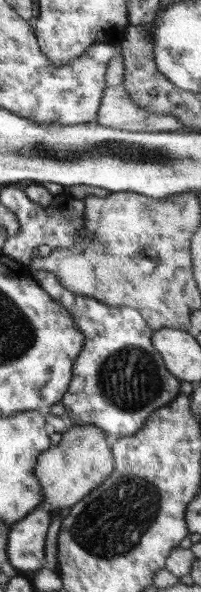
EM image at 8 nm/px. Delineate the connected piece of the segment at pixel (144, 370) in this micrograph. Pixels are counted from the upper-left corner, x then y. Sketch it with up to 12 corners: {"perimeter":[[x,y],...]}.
{"perimeter":[[36,282],[85,335],[71,426],[139,433],[185,390],[136,308]]}

